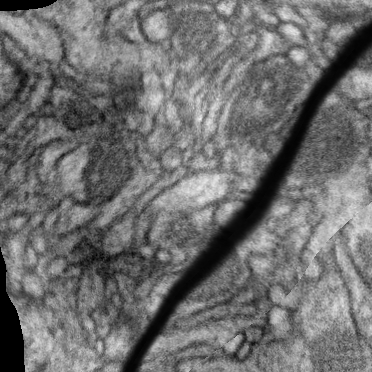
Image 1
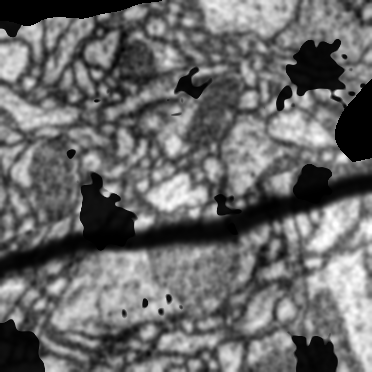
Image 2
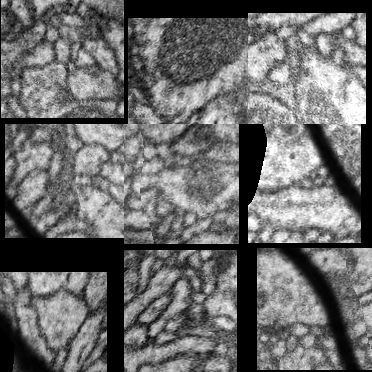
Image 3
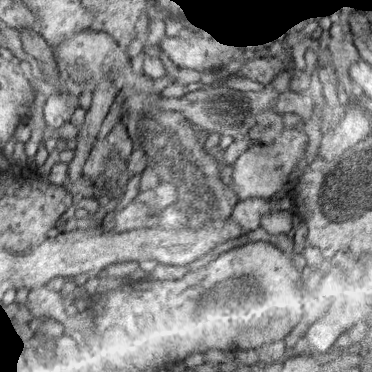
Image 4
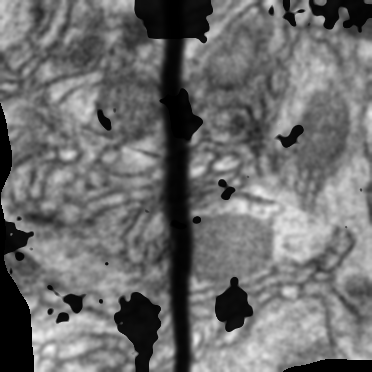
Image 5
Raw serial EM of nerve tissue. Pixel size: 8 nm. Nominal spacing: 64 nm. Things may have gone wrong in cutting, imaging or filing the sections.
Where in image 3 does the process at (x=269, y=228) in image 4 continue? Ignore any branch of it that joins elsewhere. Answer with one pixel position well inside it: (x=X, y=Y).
(x=117, y=174)

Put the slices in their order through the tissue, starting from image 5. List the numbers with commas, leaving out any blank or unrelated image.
5, 1, 2, 3, 4

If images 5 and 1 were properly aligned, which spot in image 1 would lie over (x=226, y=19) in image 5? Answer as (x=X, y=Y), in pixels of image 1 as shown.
(x=250, y=63)

